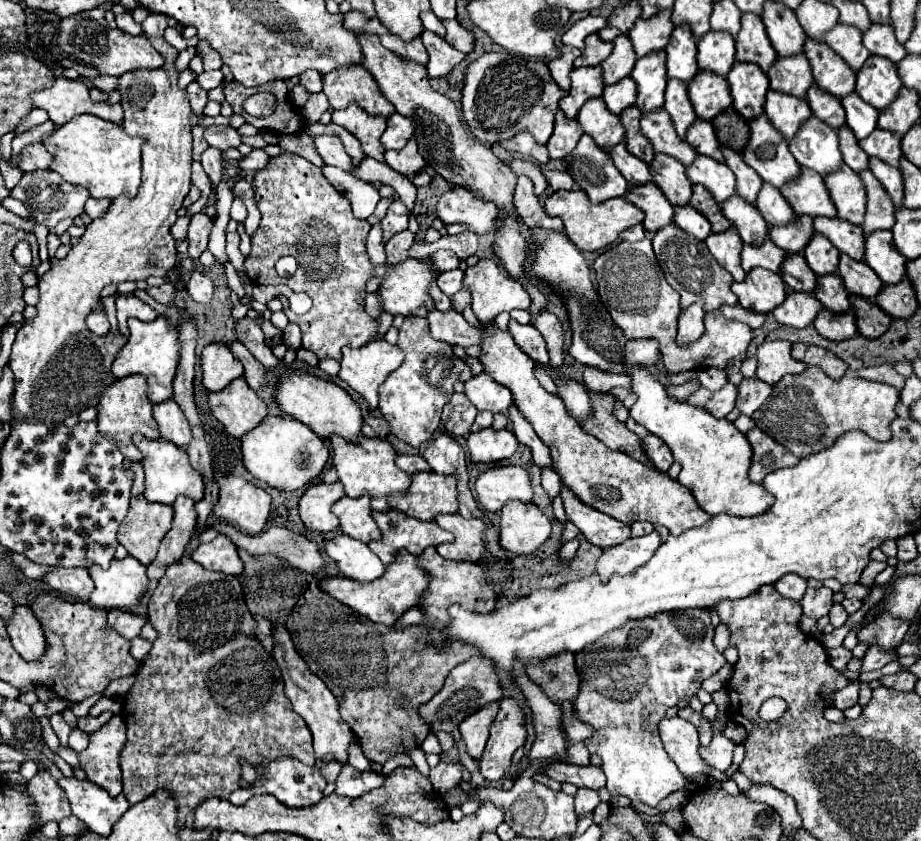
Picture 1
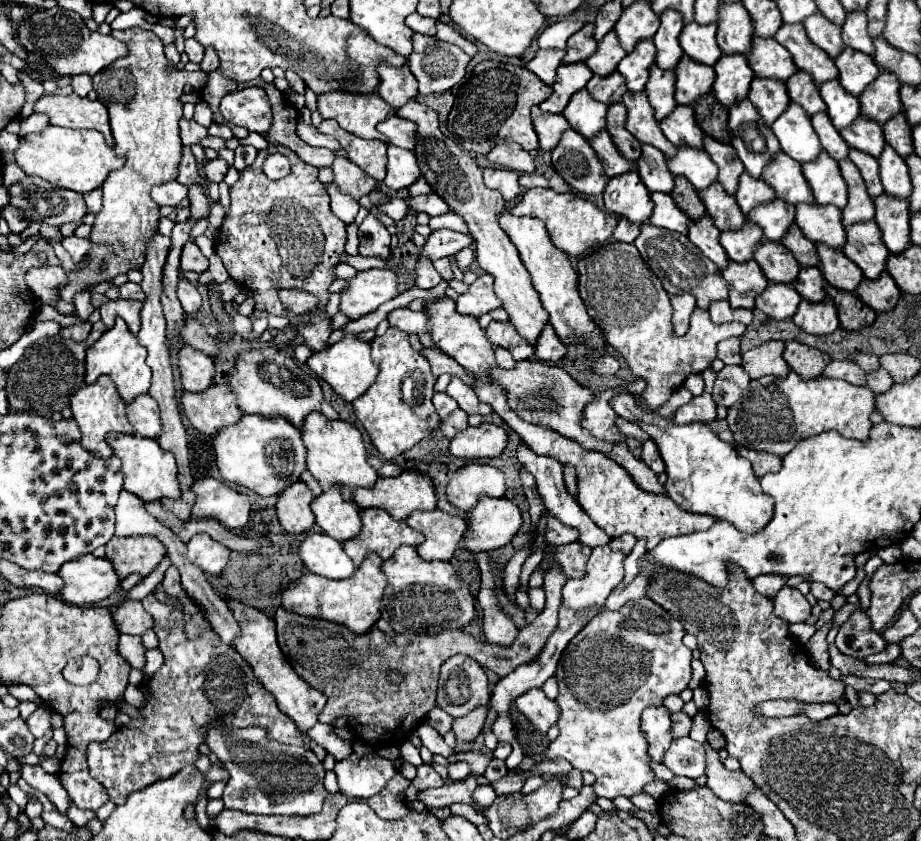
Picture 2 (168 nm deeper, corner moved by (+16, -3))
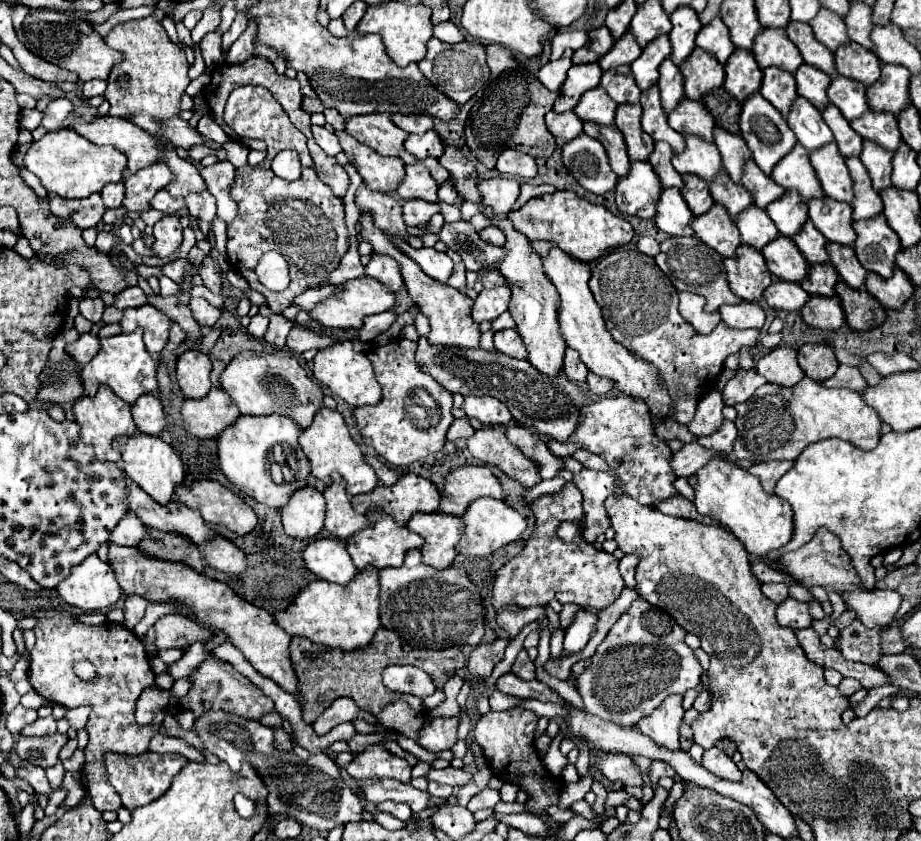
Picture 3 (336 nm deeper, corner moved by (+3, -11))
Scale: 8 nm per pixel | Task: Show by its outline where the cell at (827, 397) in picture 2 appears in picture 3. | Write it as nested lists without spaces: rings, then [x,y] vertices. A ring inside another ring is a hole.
[[[807,376],[791,388],[765,384],[747,402],[735,406],[735,410],[737,440],[733,442],[731,456],[743,464],[797,460],[807,444],[825,438],[841,438],[863,450],[873,450],[881,438],[881,418],[863,402],[859,392],[847,388],[825,388]]]

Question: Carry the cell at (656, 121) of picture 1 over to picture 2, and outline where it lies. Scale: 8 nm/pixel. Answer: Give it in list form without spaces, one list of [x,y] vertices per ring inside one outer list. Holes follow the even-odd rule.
[[[626,92],[624,94],[624,106],[628,108],[628,118],[626,118],[626,130],[636,136],[640,144],[650,144],[658,148],[666,158],[676,156],[678,148],[662,136],[658,122],[654,118],[654,108],[650,106],[646,92]]]

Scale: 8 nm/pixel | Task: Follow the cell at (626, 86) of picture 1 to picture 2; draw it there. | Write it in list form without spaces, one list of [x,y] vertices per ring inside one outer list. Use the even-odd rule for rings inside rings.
[[[612,72],[610,76],[606,78],[600,78],[600,76],[594,76],[588,84],[586,84],[586,90],[590,92],[590,96],[606,106],[610,104],[616,104],[622,100],[624,92],[626,92],[626,84],[624,84],[624,76],[620,72]]]

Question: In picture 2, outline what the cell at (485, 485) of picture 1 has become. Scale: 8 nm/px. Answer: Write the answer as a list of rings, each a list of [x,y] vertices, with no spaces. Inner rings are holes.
[[[470,464],[460,468],[448,488],[446,496],[458,510],[472,510],[478,504],[480,494],[502,498],[506,494],[504,474],[498,468],[492,468],[488,464]]]

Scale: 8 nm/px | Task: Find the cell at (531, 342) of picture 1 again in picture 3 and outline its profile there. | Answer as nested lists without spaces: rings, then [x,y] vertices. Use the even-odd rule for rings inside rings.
[[[499,330],[499,332],[495,332],[493,340],[495,340],[495,348],[499,352],[505,352],[515,358],[527,358],[527,348],[515,330]]]

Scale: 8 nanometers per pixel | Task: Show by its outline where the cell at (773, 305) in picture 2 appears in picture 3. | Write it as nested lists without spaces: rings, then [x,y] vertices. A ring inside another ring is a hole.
[[[775,280],[765,292],[763,298],[767,304],[775,310],[789,310],[789,312],[799,312],[799,308],[805,306],[809,294],[799,286],[799,284],[789,284],[783,280]]]

